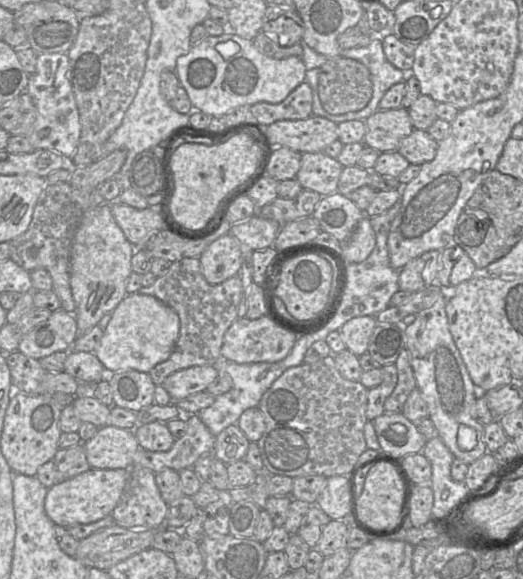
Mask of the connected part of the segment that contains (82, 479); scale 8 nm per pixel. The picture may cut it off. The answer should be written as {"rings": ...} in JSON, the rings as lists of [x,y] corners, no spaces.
{"rings":[[[90,468],[88,471],[57,482],[50,487],[45,498],[45,512],[53,523],[63,527],[96,522],[112,513],[128,478],[129,469]]]}

